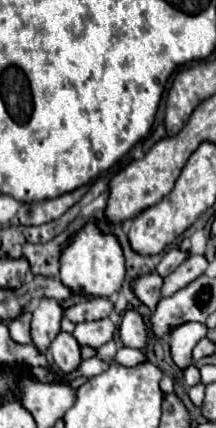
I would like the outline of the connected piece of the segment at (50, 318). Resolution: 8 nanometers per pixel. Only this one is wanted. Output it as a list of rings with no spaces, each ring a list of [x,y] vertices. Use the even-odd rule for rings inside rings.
[[[42,298],[36,304],[32,312],[30,336],[32,336],[32,344],[38,348],[40,354],[46,354],[48,346],[60,332],[60,318],[62,318],[62,308],[56,300]]]

